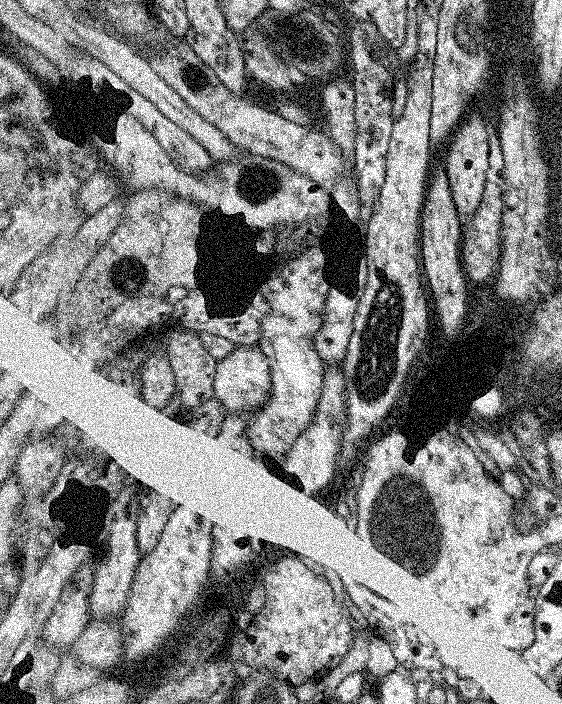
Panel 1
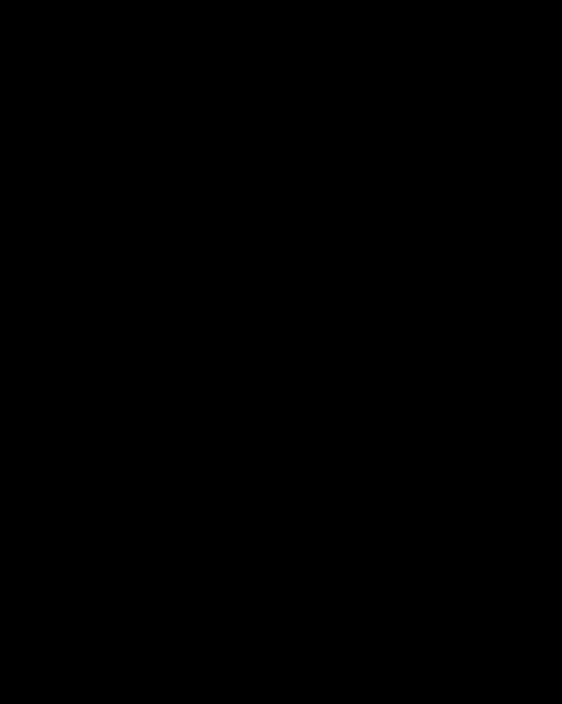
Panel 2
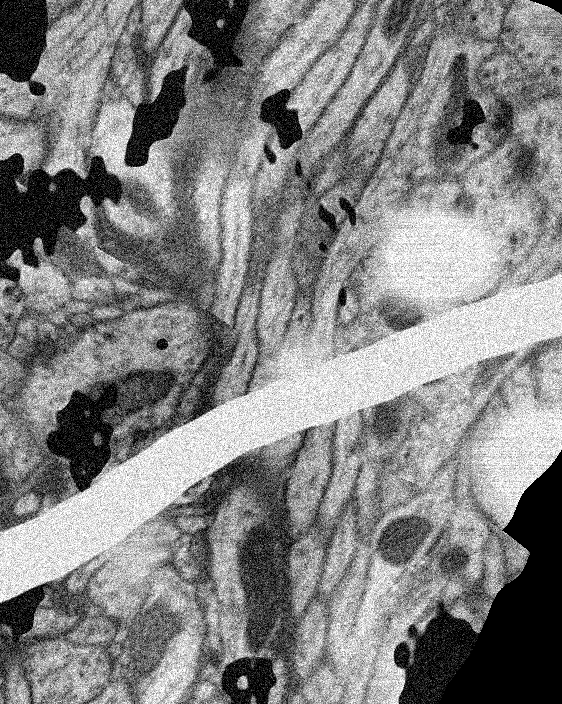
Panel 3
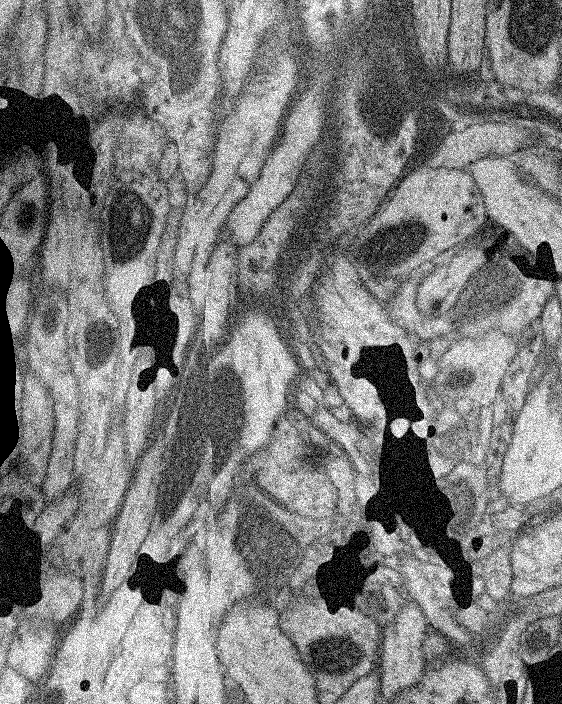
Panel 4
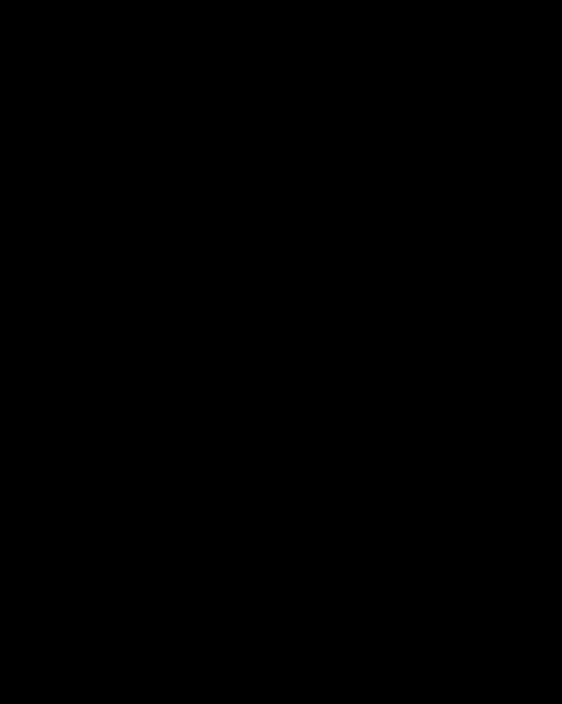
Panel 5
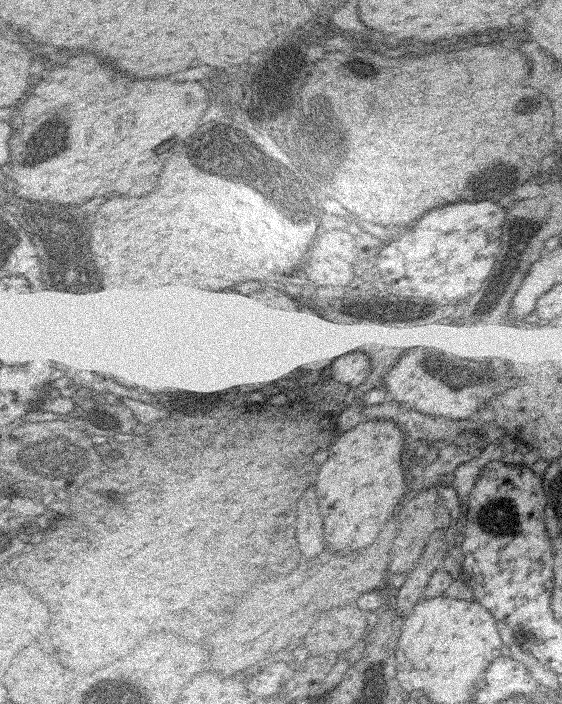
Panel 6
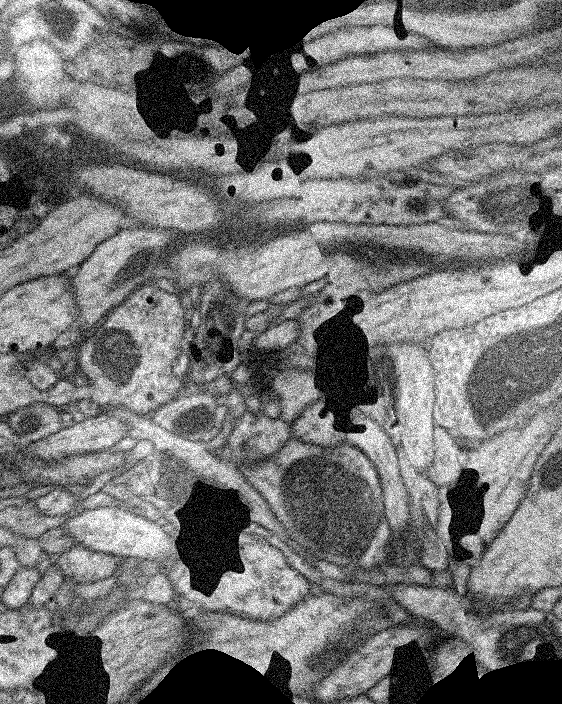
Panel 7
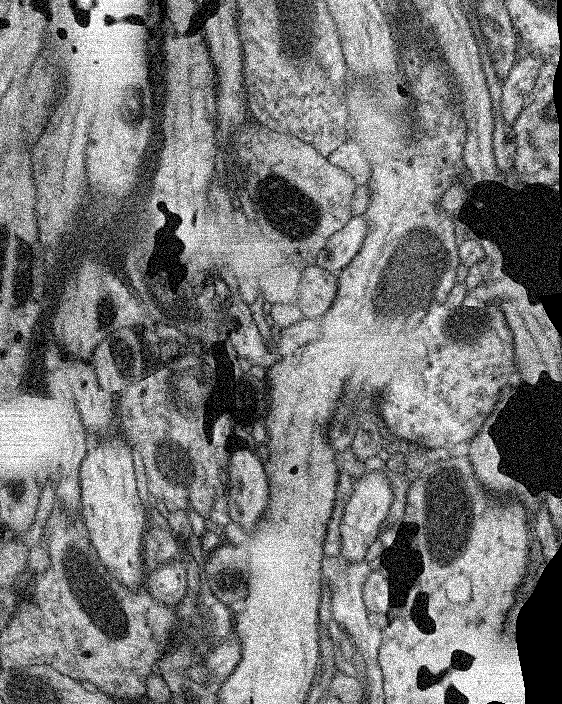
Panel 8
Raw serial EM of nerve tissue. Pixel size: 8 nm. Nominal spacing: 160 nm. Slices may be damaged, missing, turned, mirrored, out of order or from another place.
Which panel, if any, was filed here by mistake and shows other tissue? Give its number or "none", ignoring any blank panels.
6

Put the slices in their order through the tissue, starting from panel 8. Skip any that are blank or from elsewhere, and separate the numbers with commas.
8, 7, 4, 3, 1

